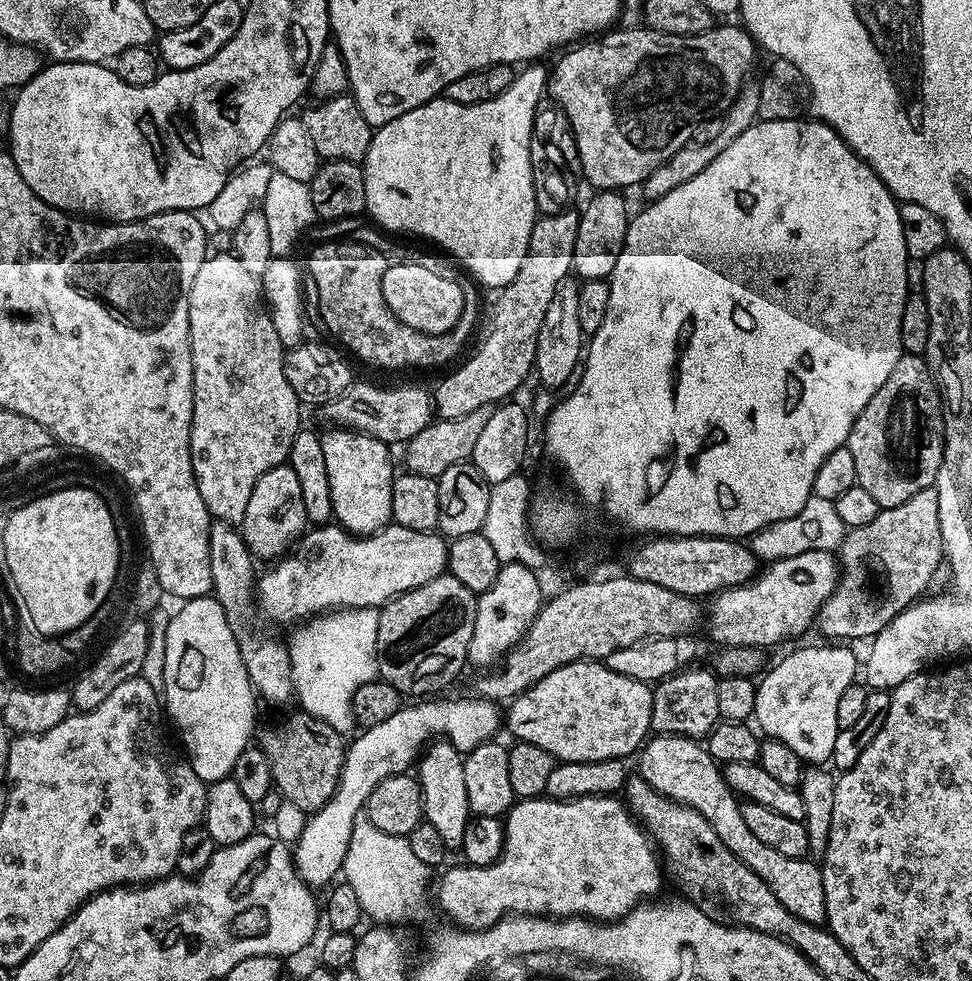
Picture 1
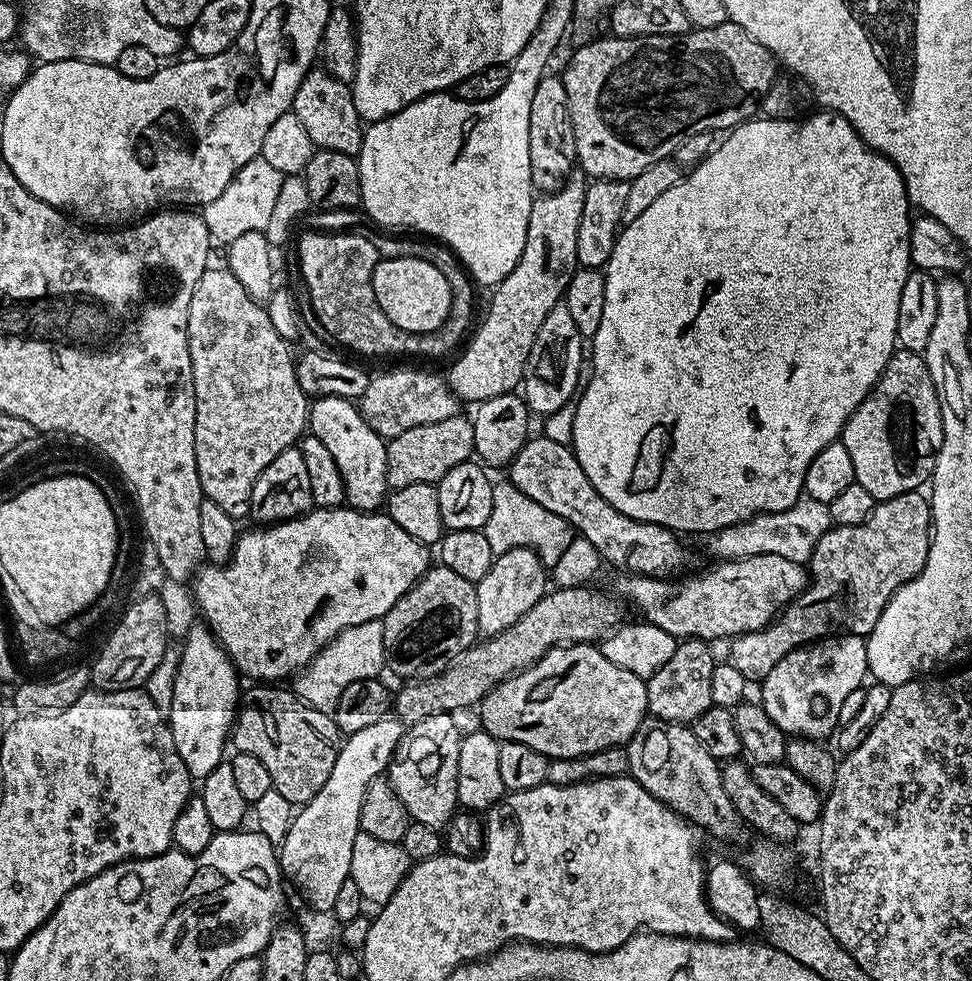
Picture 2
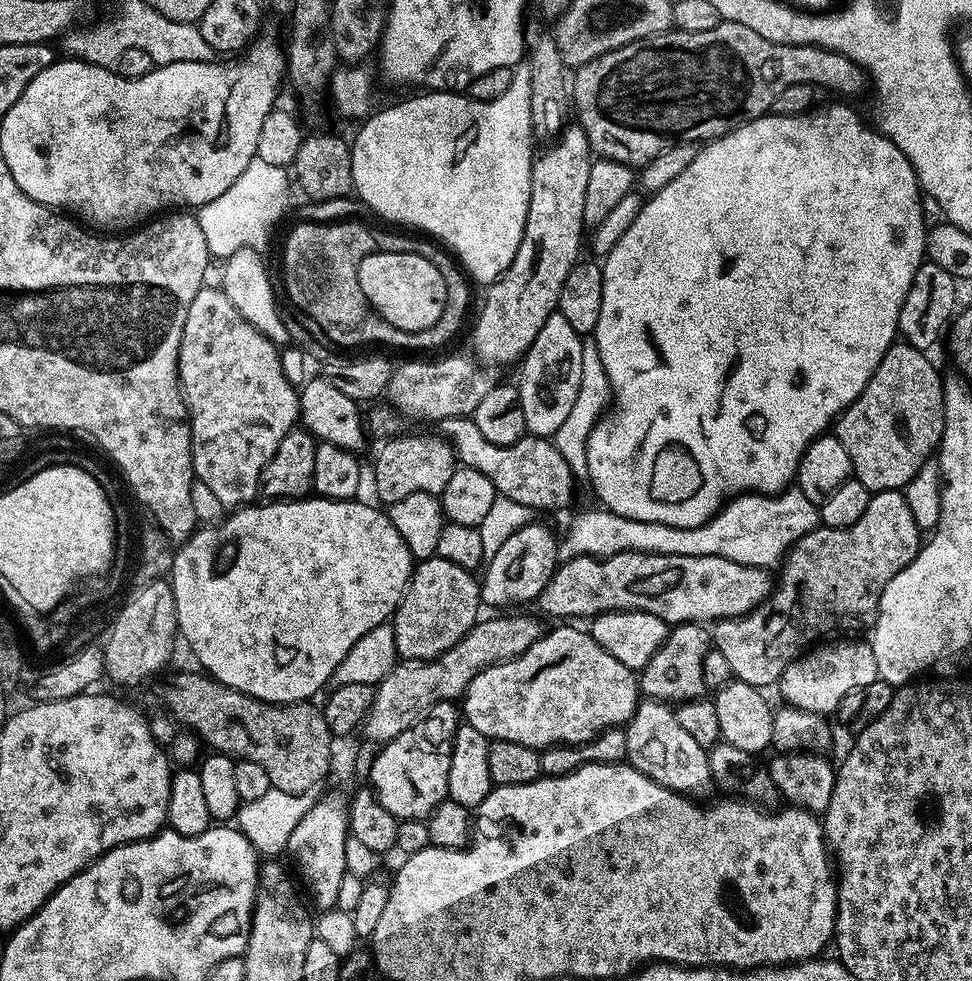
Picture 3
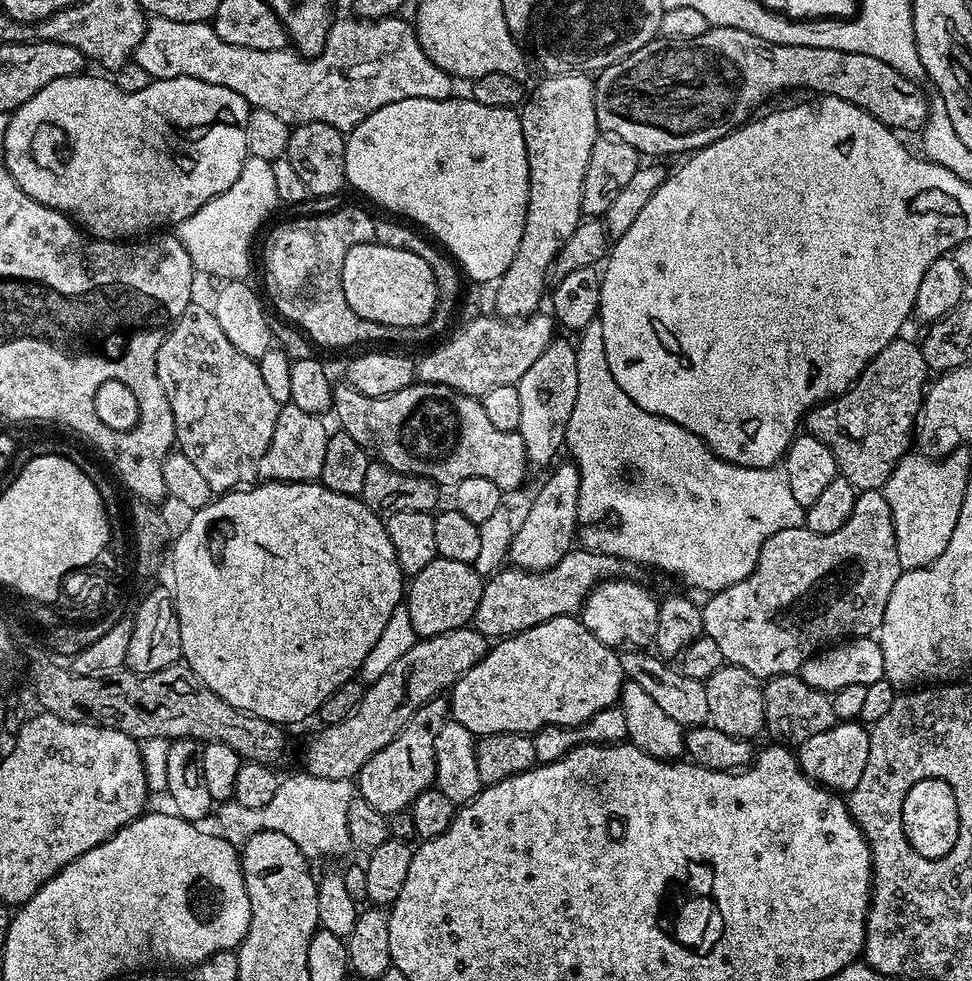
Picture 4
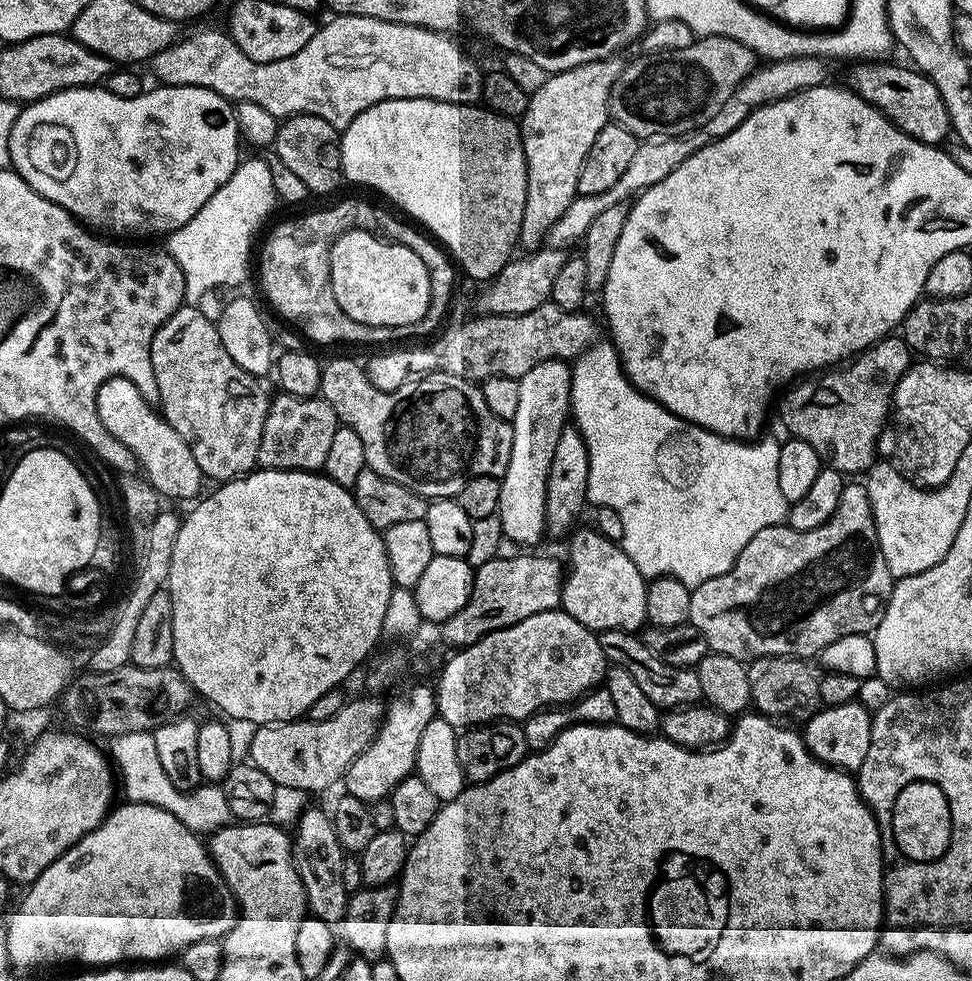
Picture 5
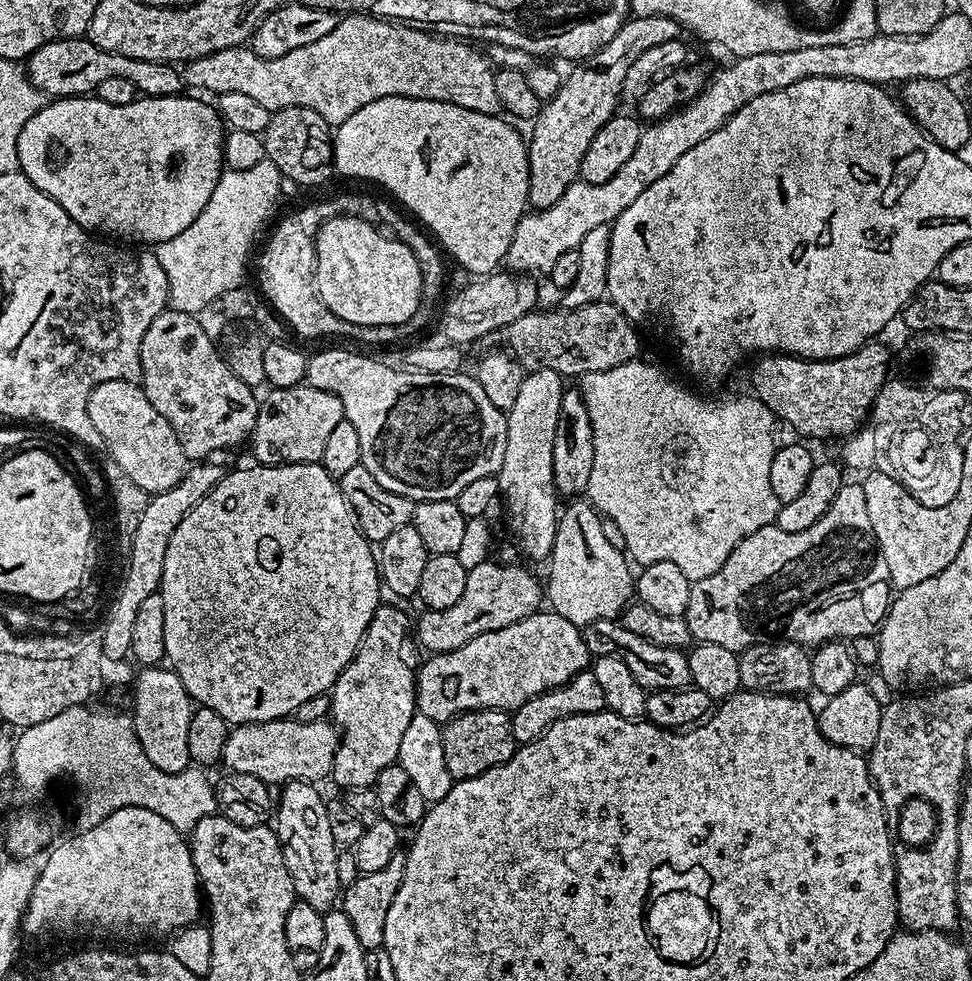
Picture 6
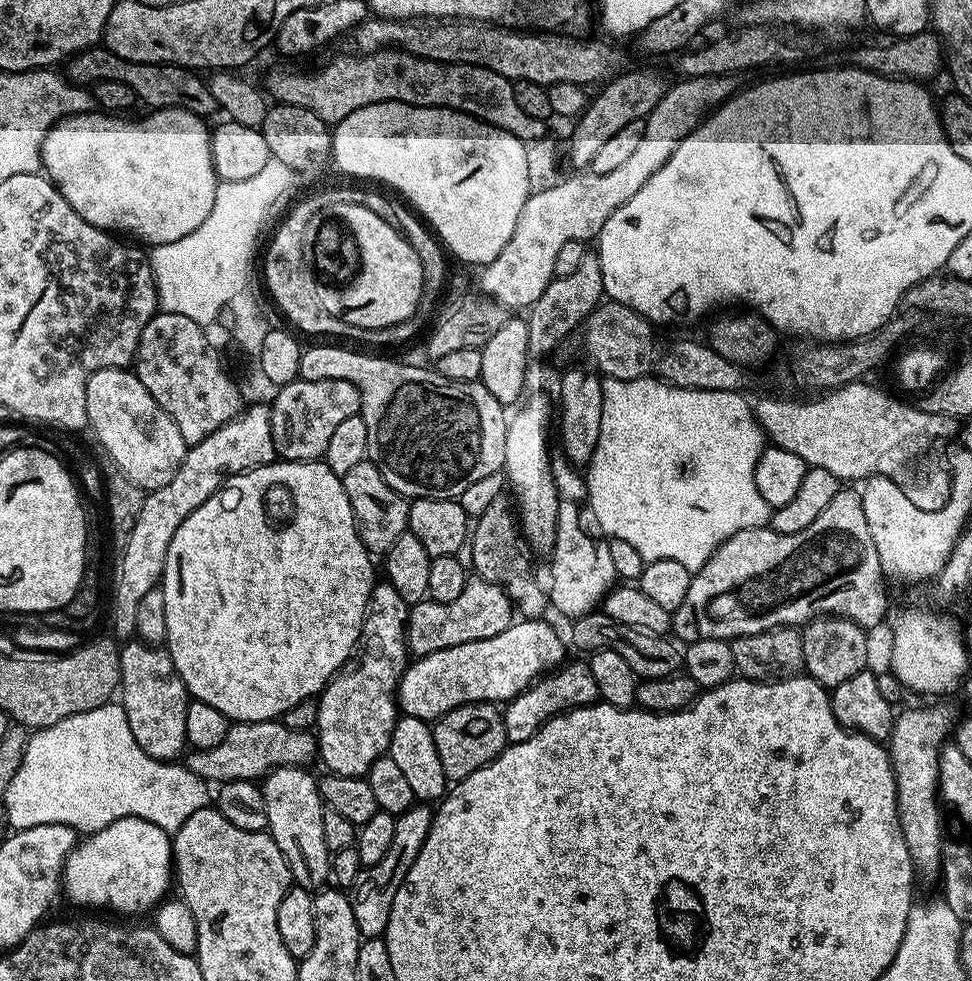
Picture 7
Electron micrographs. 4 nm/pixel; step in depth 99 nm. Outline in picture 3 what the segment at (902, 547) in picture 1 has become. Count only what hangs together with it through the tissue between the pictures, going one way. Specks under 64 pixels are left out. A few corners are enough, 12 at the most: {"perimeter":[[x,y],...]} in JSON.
{"perimeter":[[903,491],[817,526],[754,611],[711,625],[768,690],[809,646],[876,622],[922,530]]}

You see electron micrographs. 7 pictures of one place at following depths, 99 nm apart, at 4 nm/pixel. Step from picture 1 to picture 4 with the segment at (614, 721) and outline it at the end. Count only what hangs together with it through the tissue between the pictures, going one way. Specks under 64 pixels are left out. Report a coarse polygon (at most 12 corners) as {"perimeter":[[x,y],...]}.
{"perimeter":[[575,615],[493,643],[452,685],[477,738],[569,728],[620,700]]}

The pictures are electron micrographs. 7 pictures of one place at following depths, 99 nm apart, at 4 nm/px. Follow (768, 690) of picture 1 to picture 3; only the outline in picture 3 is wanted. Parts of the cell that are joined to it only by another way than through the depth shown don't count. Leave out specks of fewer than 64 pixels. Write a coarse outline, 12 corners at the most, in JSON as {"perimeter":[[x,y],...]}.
{"perimeter":[[836,638],[782,670],[785,705],[835,713],[878,679],[864,638]]}

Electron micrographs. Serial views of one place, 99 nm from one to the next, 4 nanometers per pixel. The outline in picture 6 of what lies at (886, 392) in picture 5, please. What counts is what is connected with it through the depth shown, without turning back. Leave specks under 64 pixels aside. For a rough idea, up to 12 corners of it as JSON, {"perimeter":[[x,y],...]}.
{"perimeter":[[890,349],[764,354],[752,388],[796,432],[861,431]]}

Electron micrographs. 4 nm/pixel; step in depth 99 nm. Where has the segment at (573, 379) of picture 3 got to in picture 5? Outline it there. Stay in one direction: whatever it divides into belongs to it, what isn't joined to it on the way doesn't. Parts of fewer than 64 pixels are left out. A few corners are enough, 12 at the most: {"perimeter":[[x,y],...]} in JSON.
{"perimeter":[[572,370],[519,377],[500,480],[503,535],[546,536],[548,475],[570,420]]}

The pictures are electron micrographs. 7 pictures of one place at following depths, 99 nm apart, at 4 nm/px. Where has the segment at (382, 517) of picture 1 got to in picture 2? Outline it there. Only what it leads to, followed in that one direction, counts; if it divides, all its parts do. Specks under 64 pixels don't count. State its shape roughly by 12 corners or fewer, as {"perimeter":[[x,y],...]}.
{"perimeter":[[343,396],[311,401],[307,431],[330,450],[347,507],[375,512],[388,445]]}

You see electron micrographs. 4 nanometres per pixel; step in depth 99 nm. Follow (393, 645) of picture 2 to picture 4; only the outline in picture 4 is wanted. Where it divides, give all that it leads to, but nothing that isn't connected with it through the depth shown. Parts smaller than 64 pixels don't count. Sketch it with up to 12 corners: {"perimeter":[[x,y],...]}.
{"perimeter":[[439,558],[411,577],[408,617],[417,637],[465,627],[482,576]]}

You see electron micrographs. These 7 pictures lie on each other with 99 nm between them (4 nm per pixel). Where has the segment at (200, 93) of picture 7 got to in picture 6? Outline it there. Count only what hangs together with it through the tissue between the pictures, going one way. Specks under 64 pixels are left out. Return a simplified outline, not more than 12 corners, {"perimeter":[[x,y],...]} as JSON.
{"perimeter":[[87,38],[46,42],[26,61],[48,98],[126,78],[145,96],[179,96],[163,60],[135,60]]}

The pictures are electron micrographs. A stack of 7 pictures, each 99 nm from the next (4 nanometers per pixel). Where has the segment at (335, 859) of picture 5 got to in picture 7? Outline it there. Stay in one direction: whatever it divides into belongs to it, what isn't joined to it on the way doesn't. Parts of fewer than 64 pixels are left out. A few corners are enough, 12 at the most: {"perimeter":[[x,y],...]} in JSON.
{"perimeter":[[273,768],[262,787],[267,833],[293,881],[329,879],[317,777]]}

